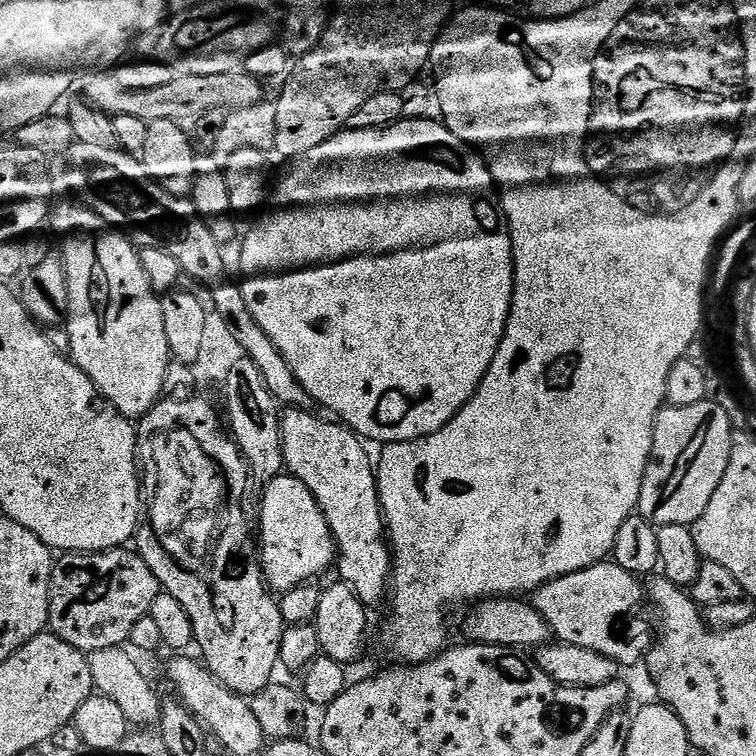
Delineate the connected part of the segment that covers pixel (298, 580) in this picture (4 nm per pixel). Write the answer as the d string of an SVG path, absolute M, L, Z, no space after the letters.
M281 474L274 477L269 484L263 485L262 492L264 492L264 497L260 500L260 528L258 524L258 548L259 556L258 559L264 570L265 581L273 593L283 594L299 588L301 584L307 584L309 582L315 581L315 576L320 576L328 567L335 565L337 563L338 557L336 554L336 543L332 537L332 531L330 526L326 522L326 518L322 514L322 510L318 506L318 502L314 498L314 494L310 494L310 490L306 490L306 486L302 482L298 482L298 478L287 474Z

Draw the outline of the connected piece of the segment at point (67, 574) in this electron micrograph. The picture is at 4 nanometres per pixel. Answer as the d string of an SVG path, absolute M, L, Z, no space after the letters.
M105 553L68 554L55 561L52 569L50 602L48 603L48 622L51 631L70 646L85 654L104 654L116 650L120 643L129 639L138 620L149 615L154 606L154 598L162 595L160 580L152 573L152 568L140 556L124 556L116 568L104 572Z

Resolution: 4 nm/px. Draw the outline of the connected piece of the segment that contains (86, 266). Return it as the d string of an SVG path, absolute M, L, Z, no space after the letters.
M79 203L55 205L54 211L50 216L50 228L57 232L60 236L68 236L64 240L64 252L62 251L62 259L64 261L64 269L66 270L66 282L68 283L68 323L66 331L68 331L68 348L71 359L77 368L82 371L94 382L94 386L100 391L101 396L116 407L122 415L128 417L129 420L139 421L139 416L144 416L156 403L159 402L160 396L165 395L164 383L168 377L168 369L170 367L170 353L168 343L166 342L166 322L162 318L162 306L160 305L161 297L152 291L149 275L145 271L145 261L142 259L141 253L135 244L119 230L113 230L105 225L100 216L95 216L91 209L81 206Z

